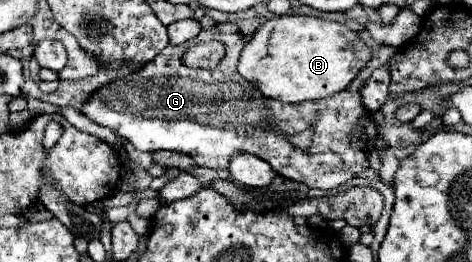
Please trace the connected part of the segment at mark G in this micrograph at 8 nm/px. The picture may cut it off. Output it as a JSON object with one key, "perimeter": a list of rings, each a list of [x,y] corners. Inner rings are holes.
{"perimeter":[[[233,22],[215,24],[209,30],[201,30],[199,38],[195,38],[189,44],[183,44],[183,46],[169,44],[151,64],[133,72],[133,78],[125,76],[121,80],[115,80],[115,82],[103,86],[101,90],[97,90],[91,96],[91,100],[87,100],[87,104],[83,106],[83,114],[89,120],[93,120],[101,126],[107,126],[115,134],[127,138],[137,150],[143,150],[143,152],[157,152],[157,150],[183,152],[183,154],[189,154],[199,166],[213,168],[213,170],[227,168],[229,160],[235,154],[249,152],[249,154],[255,154],[255,156],[267,160],[277,174],[281,174],[289,180],[303,182],[309,188],[333,190],[333,188],[349,182],[353,176],[361,176],[369,168],[365,146],[353,134],[353,128],[357,126],[357,122],[369,114],[359,92],[343,90],[339,94],[333,94],[331,98],[321,98],[319,102],[303,102],[303,104],[281,104],[271,98],[263,100],[263,96],[257,92],[257,88],[251,82],[243,80],[243,76],[239,76],[239,72],[237,72],[237,62],[239,62],[243,46],[245,46],[245,38],[239,32],[237,24],[233,24]],[[199,40],[223,40],[225,42],[227,54],[217,68],[193,70],[193,68],[187,68],[181,64],[183,50],[189,48],[189,44],[197,44]],[[309,126],[313,128],[313,144],[311,144],[311,152],[303,152],[303,150],[295,148],[287,140],[287,136],[299,134],[299,132],[307,130]]]}

